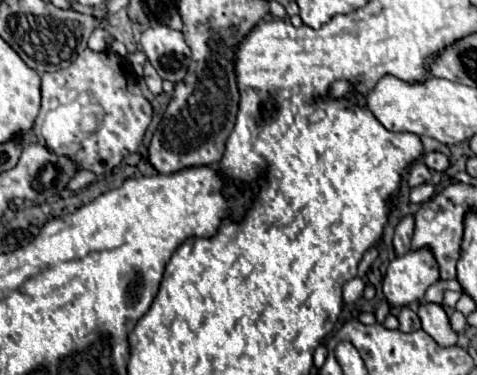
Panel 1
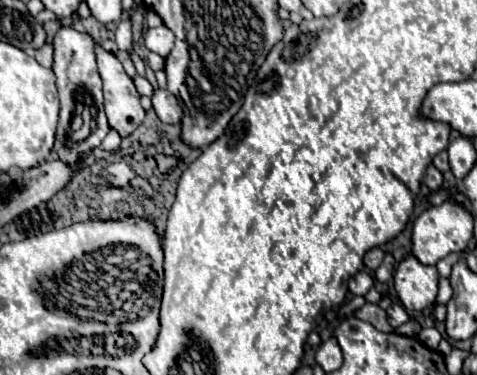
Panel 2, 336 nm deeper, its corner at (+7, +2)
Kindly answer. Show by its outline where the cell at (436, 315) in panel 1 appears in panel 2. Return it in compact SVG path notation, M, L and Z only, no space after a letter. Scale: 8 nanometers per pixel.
M406 254L394 272L394 288L408 312L426 310L438 292L436 266L422 264L414 254Z

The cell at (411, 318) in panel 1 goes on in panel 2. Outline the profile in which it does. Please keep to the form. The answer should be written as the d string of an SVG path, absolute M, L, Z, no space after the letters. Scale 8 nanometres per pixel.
M394 304L394 306L388 308L388 324L390 324L392 328L398 328L398 326L402 326L402 324L408 322L408 320L410 320L410 318L408 318L408 314L406 314L406 310L404 310L402 306Z

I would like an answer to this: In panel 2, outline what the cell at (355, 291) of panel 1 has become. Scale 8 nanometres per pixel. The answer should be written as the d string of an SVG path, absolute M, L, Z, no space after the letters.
M364 270L357 272L350 278L348 288L353 295L365 296L365 294L374 286L373 278Z

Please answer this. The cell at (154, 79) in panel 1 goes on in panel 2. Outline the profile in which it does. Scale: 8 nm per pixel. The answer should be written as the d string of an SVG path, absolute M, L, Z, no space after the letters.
M156 90L154 96L152 96L152 106L158 114L158 118L164 122L164 124L180 124L184 112L180 108L180 102L176 100L174 94L170 94L168 90Z

